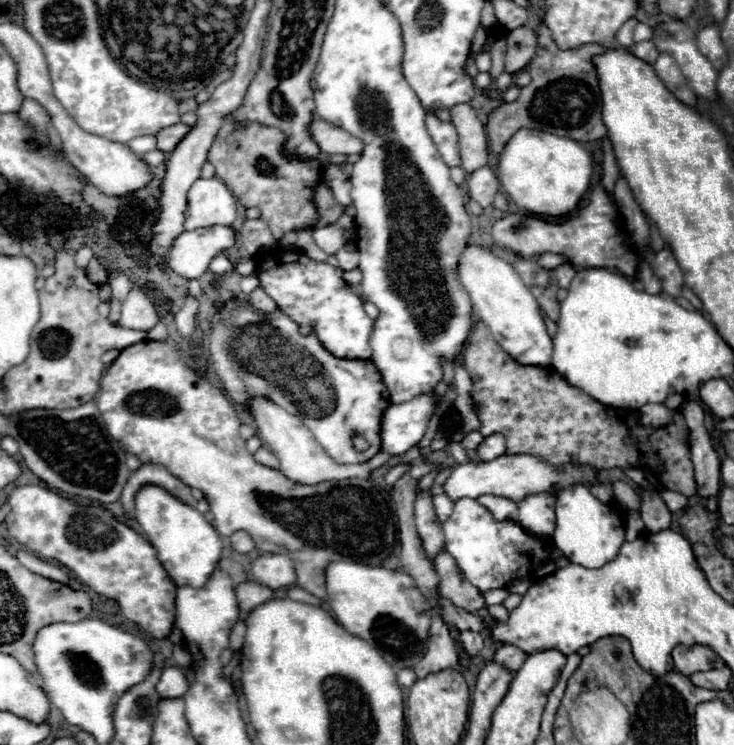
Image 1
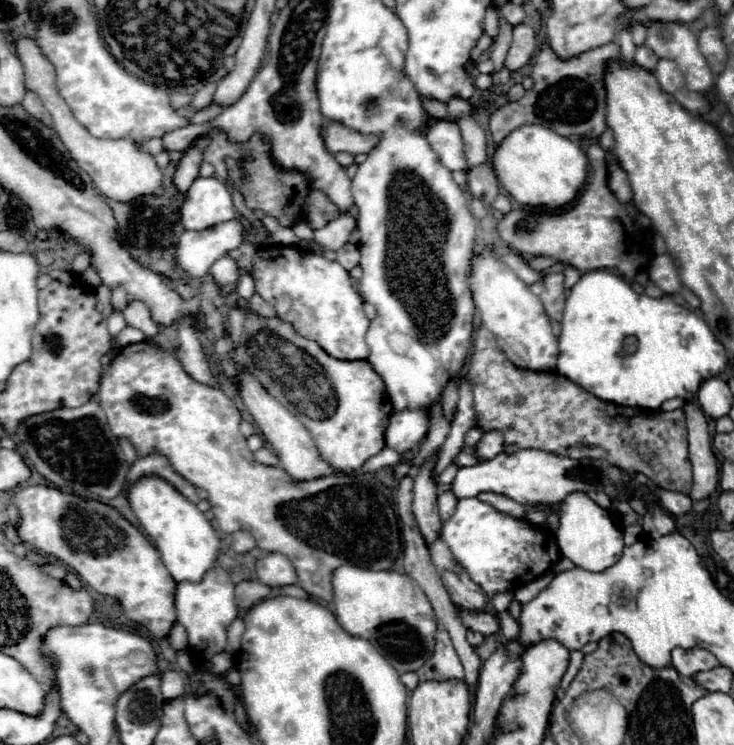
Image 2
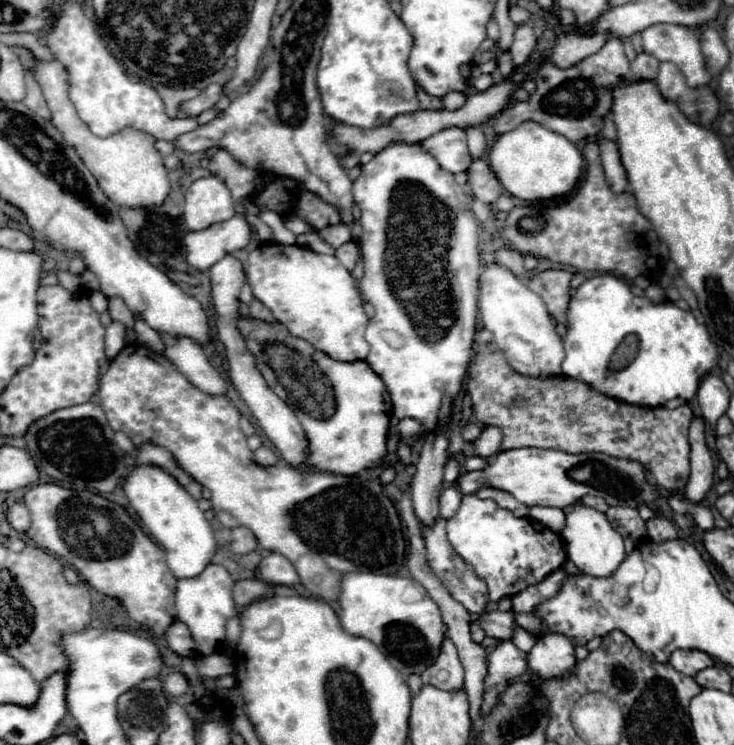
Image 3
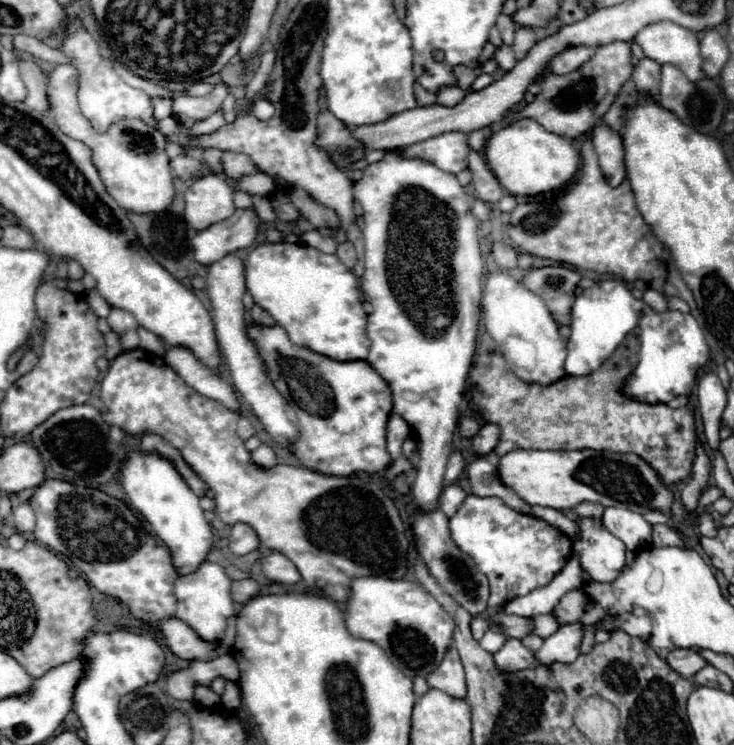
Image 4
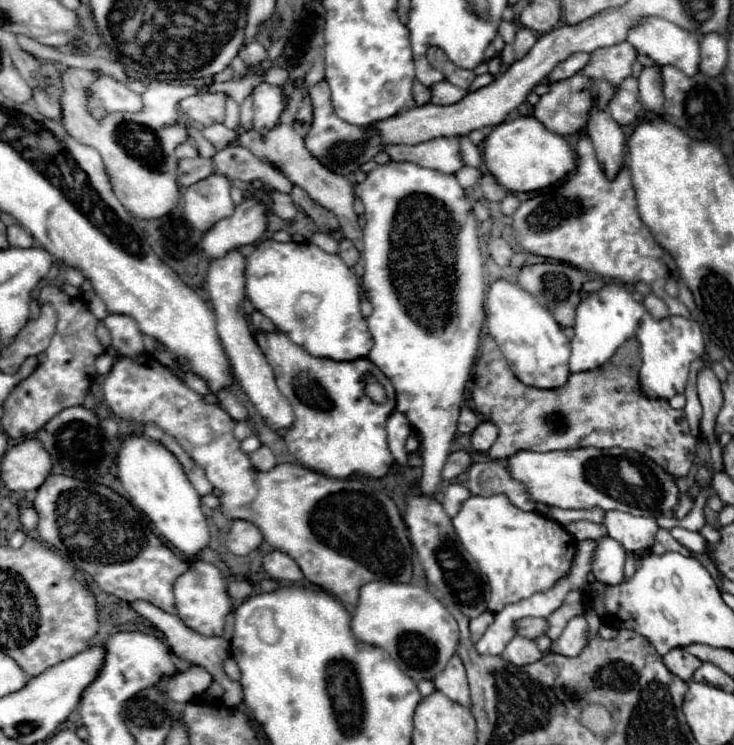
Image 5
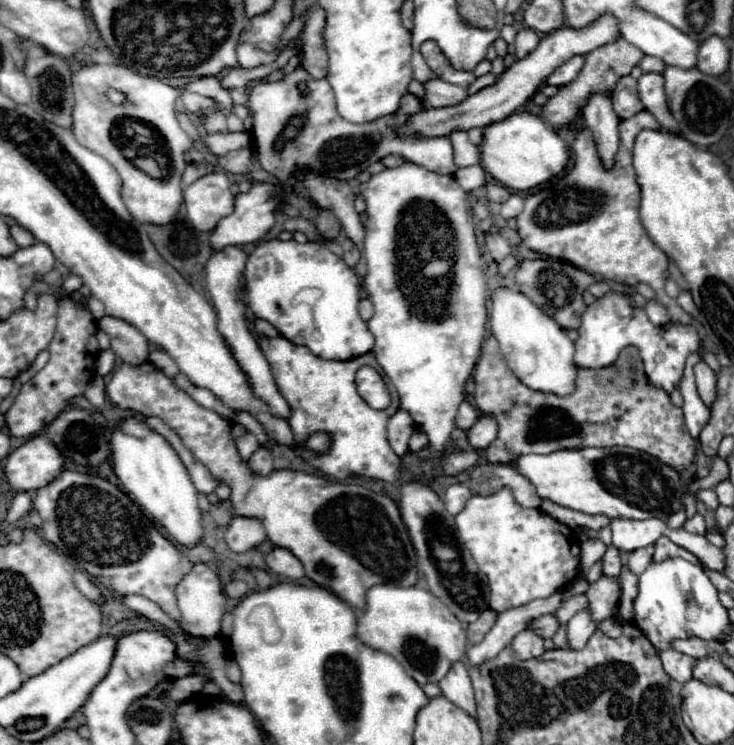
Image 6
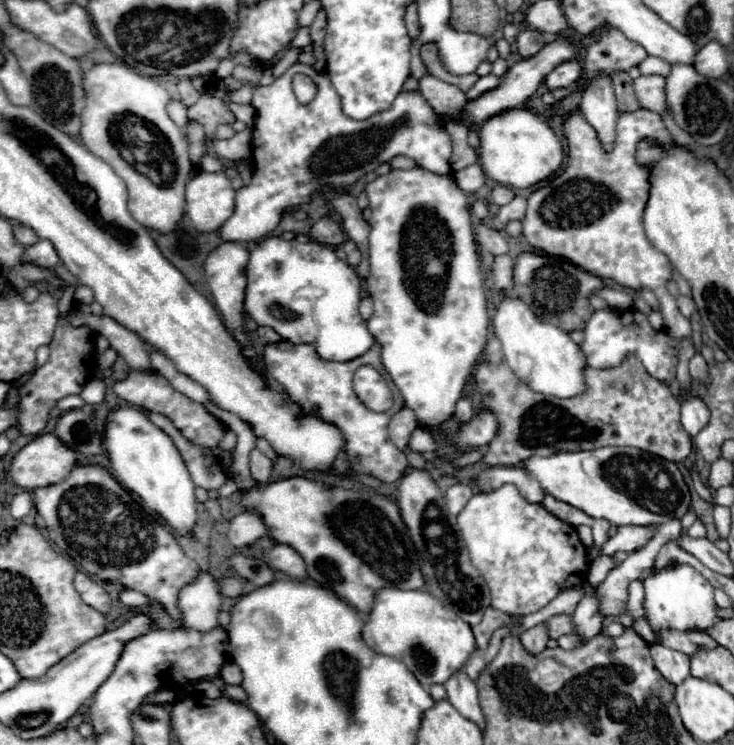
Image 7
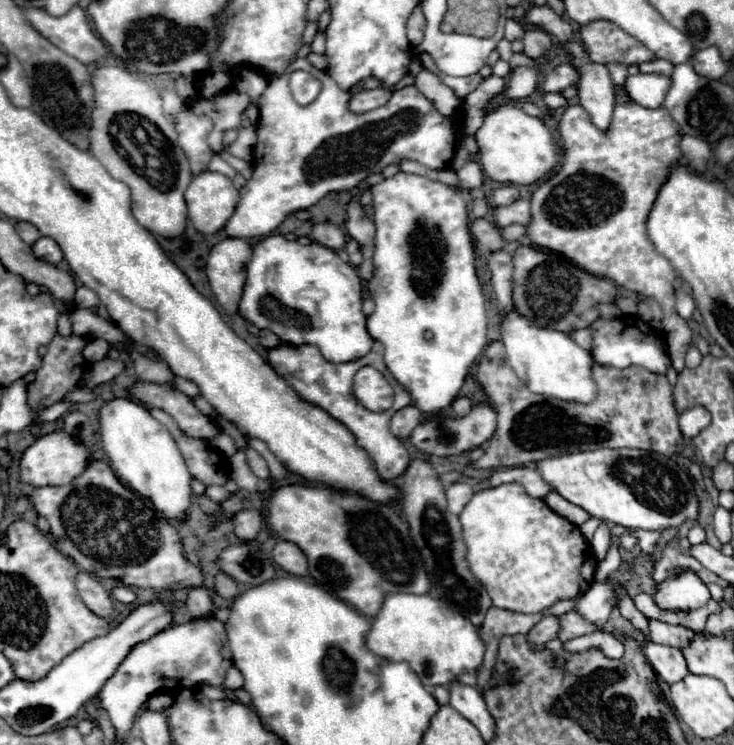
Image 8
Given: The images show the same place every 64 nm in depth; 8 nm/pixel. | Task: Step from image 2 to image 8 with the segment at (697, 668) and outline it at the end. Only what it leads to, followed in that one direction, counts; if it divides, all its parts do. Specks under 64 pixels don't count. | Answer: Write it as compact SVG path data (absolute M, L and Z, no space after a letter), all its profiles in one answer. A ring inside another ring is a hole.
M648 642L644 646L644 656L654 672L660 676L660 680L664 680L666 684L674 684L688 674L688 666L678 648Z

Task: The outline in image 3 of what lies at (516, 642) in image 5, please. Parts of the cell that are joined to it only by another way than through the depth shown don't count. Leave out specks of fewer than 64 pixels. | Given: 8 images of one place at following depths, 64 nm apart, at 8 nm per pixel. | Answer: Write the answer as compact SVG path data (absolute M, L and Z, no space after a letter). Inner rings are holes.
M502 640L488 656L488 676L486 676L486 694L484 694L482 712L492 710L498 692L504 690L504 686L512 682L516 676L528 670L528 662L526 662L528 654L522 652L520 648L516 648L514 652L512 648L516 648L512 640Z

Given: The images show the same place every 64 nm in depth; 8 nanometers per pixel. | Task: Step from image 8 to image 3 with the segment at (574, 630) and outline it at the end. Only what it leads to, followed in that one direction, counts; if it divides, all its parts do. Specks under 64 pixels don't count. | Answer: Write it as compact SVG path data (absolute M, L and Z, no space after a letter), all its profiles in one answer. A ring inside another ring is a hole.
M502 610L486 612L476 622L480 622L484 626L484 632L488 636L494 636L494 638L500 638L500 640L510 640L512 634L514 634L514 628L518 626L514 612L502 612Z

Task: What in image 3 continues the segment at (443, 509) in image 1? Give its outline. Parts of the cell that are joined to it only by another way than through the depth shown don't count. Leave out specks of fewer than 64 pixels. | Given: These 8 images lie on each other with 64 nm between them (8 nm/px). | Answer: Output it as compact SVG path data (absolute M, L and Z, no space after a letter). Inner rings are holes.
M450 486L450 488L444 488L442 494L440 494L440 516L442 518L452 518L462 502L462 492L456 488L456 486Z

